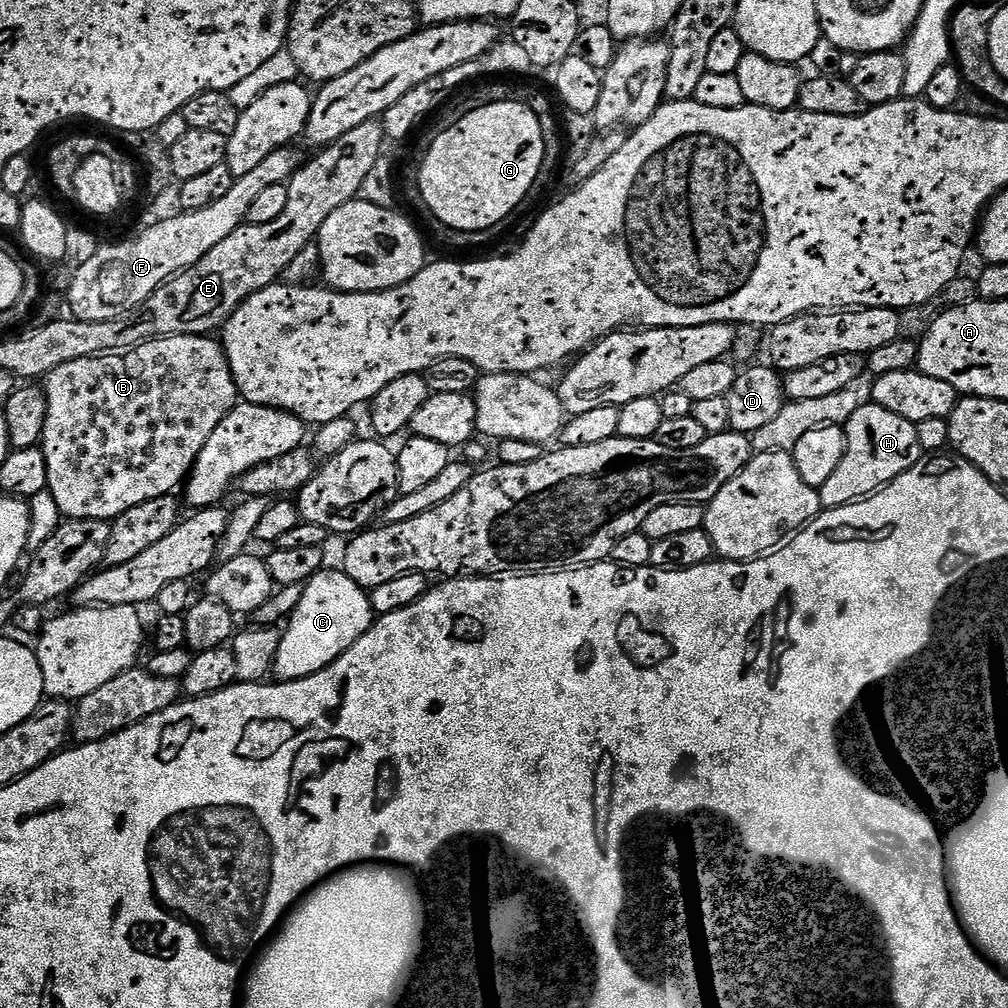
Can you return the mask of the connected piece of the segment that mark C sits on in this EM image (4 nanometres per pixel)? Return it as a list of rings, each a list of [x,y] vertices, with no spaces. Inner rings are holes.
[[[321,570],[304,585],[302,602],[292,611],[280,632],[278,654],[272,676],[277,681],[301,680],[330,666],[374,623],[372,601],[365,589],[358,587],[342,570]]]

